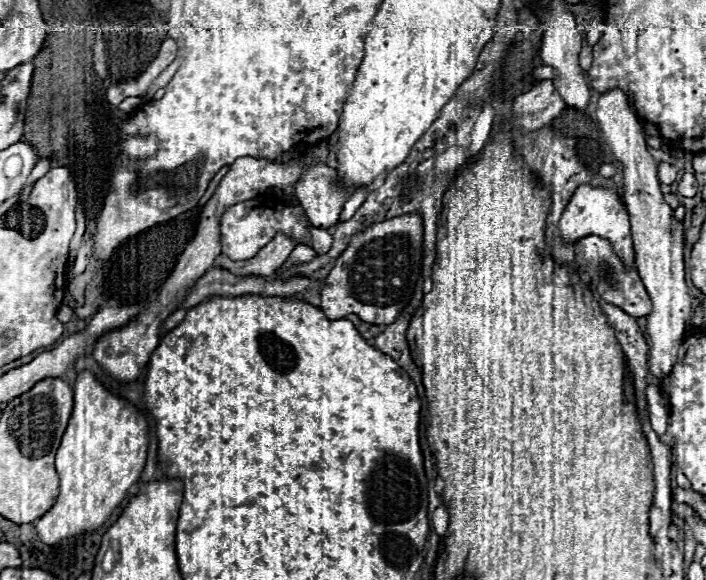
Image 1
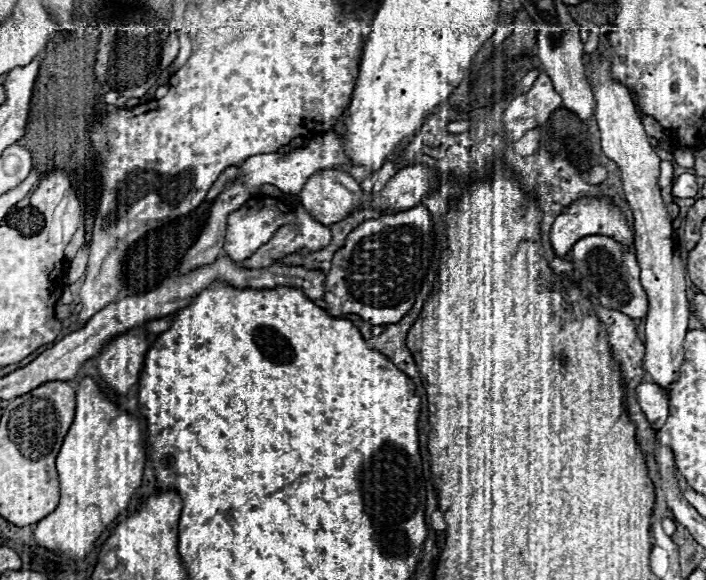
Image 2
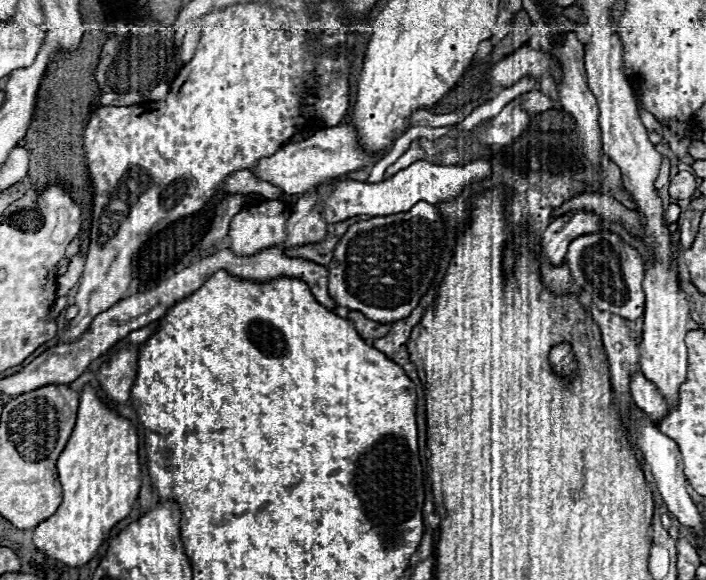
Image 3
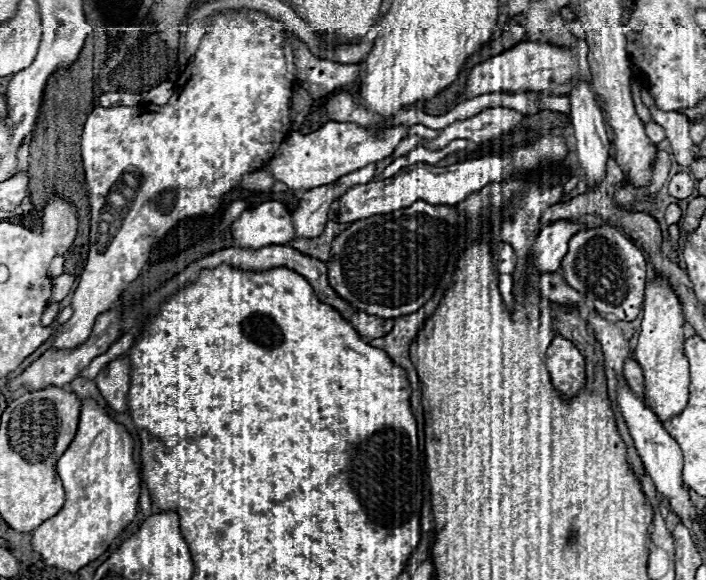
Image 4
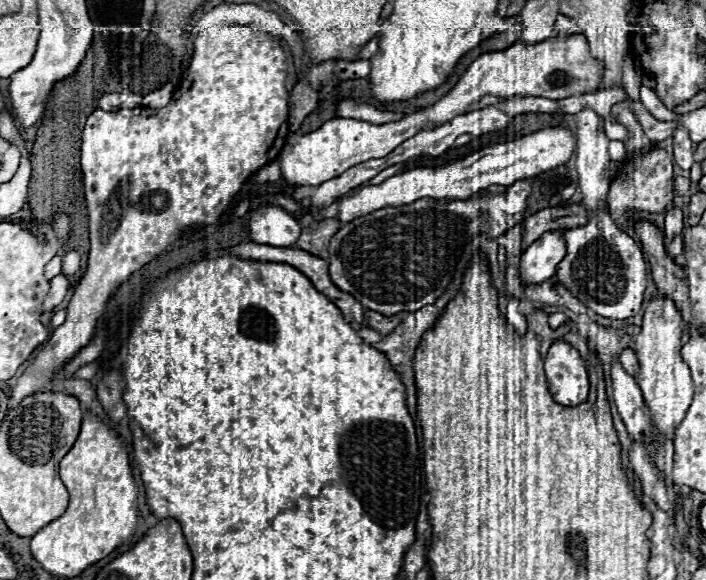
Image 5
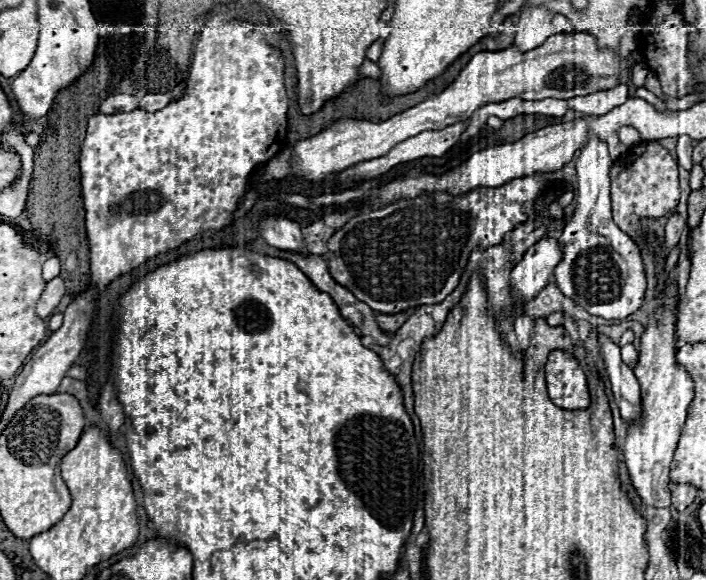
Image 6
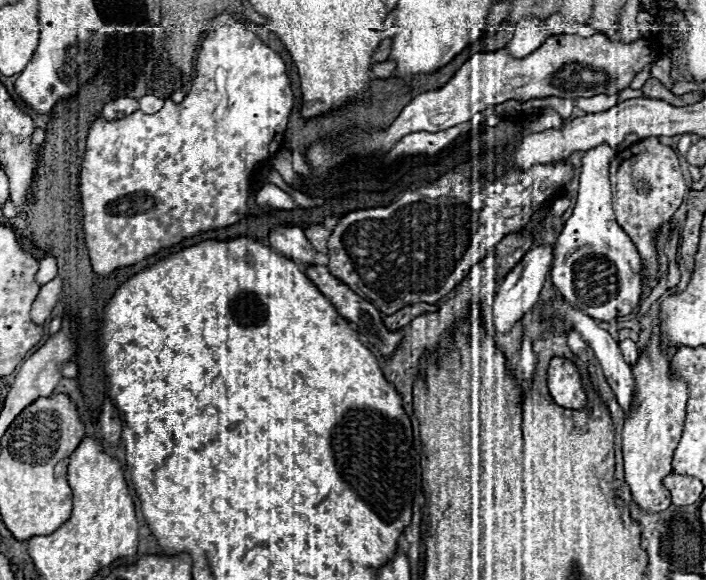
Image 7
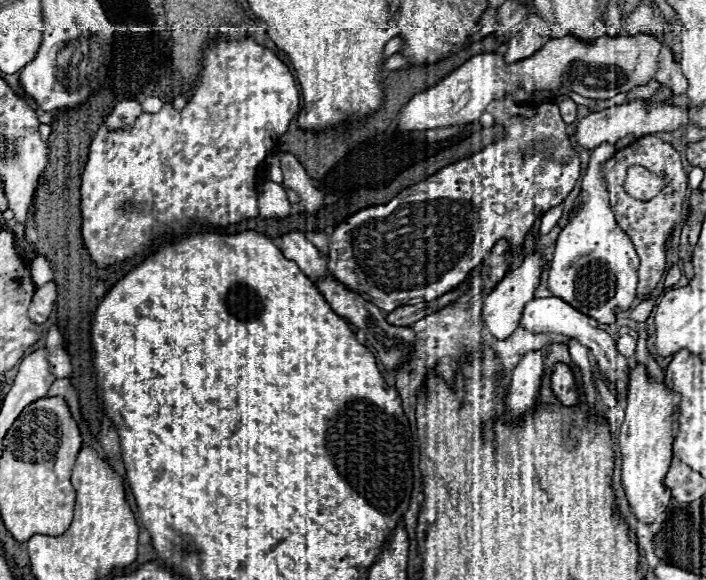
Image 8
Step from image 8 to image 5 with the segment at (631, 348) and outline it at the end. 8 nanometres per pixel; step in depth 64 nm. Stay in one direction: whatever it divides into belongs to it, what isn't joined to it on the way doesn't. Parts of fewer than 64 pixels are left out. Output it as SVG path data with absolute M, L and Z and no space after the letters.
M626 348L626 350L620 354L620 364L622 364L622 368L624 368L632 378L638 378L640 366L638 366L638 358L636 358L634 350Z

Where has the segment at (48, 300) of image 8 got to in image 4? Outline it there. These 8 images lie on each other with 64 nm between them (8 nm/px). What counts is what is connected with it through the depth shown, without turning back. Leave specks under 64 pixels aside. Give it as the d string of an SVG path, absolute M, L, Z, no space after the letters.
M64 272L62 276L56 276L52 282L54 282L54 288L52 288L52 298L50 302L60 302L72 288L74 280L78 278L78 272Z

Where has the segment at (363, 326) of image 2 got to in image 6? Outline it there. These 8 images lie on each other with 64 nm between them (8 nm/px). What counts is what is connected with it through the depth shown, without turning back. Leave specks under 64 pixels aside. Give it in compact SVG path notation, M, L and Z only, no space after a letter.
M398 312L398 314L378 314L376 316L376 324L380 326L380 330L382 332L386 332L386 334L394 334L406 320L408 320L408 316L410 316L412 312Z

